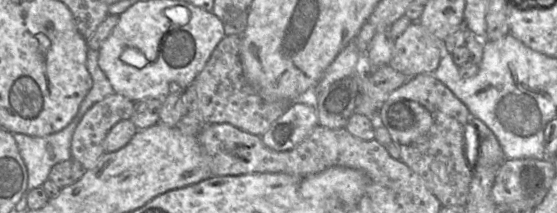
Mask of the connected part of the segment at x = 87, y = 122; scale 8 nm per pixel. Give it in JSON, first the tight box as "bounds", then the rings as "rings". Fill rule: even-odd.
{"bounds":[71,93,133,170],"rings":[[[112,93],[103,100],[95,103],[84,114],[73,133],[71,140],[71,159],[80,162],[86,170],[93,168],[105,153],[103,141],[108,131],[119,121],[130,119],[133,108],[133,101],[117,93]]]}

